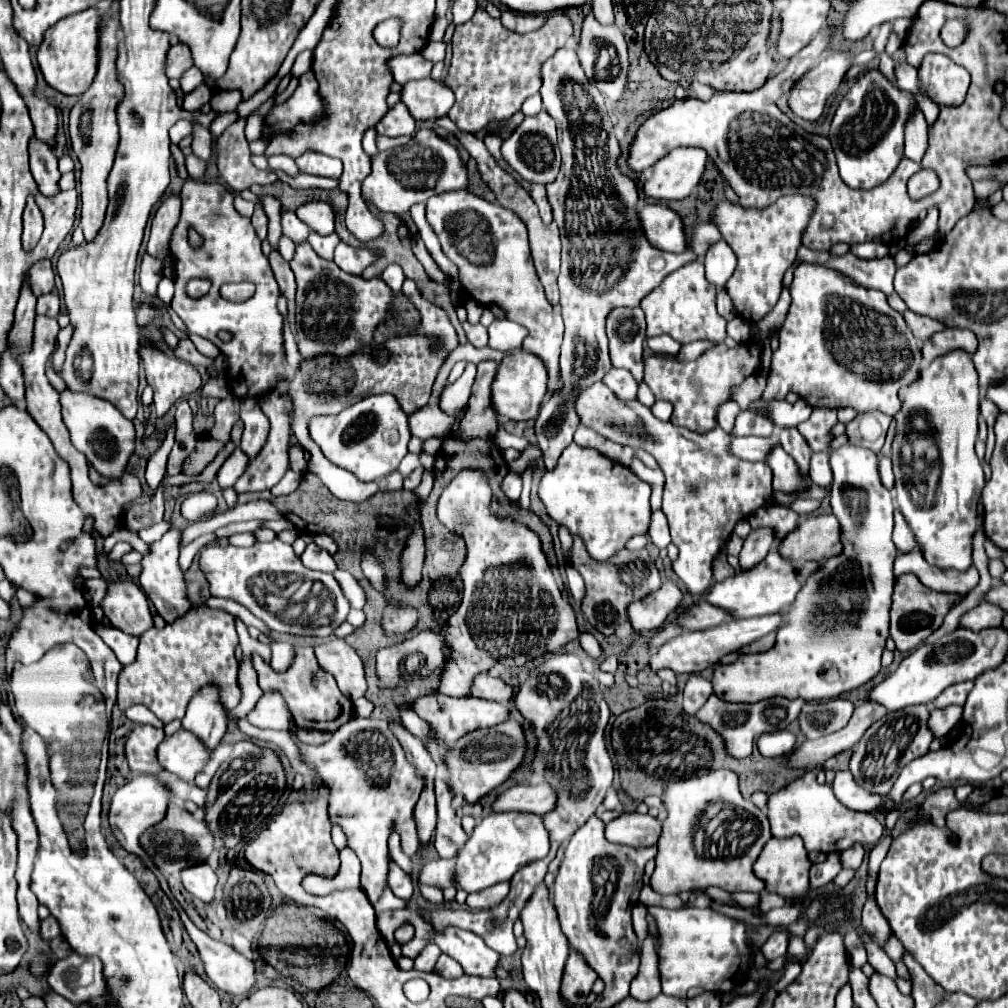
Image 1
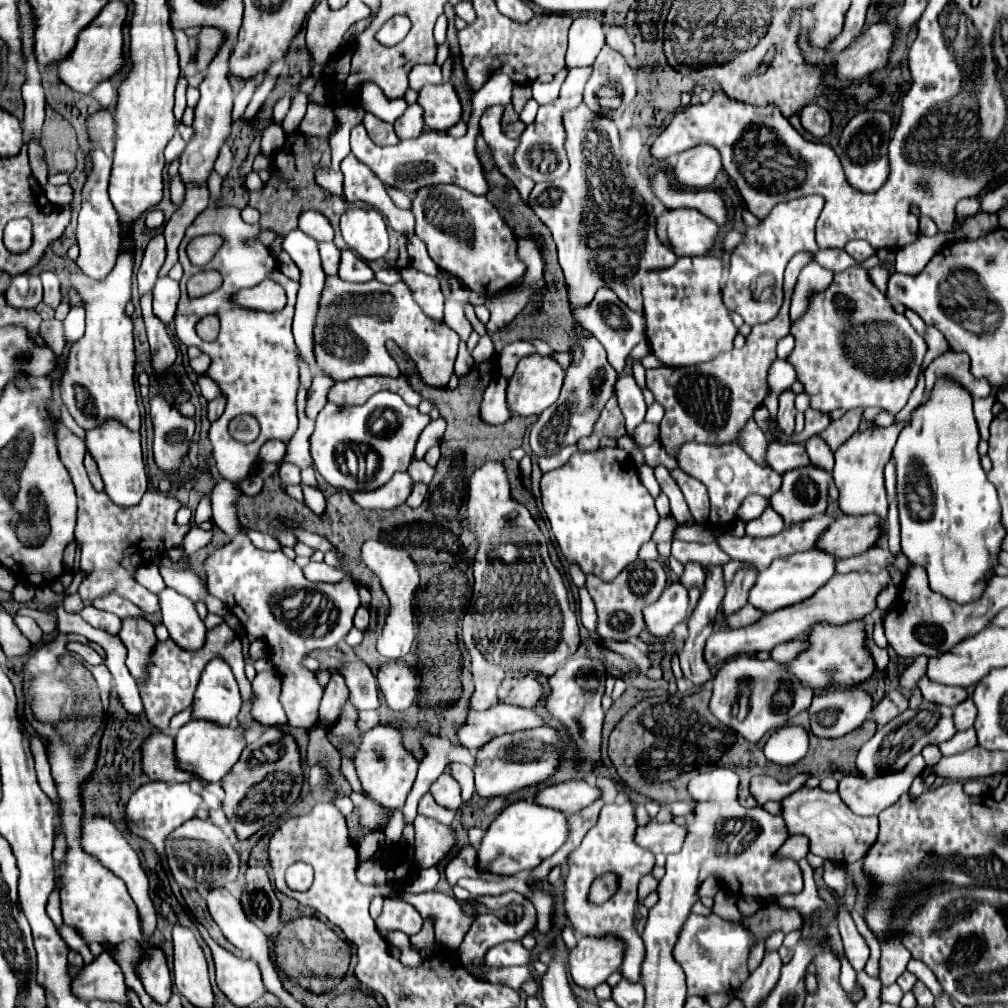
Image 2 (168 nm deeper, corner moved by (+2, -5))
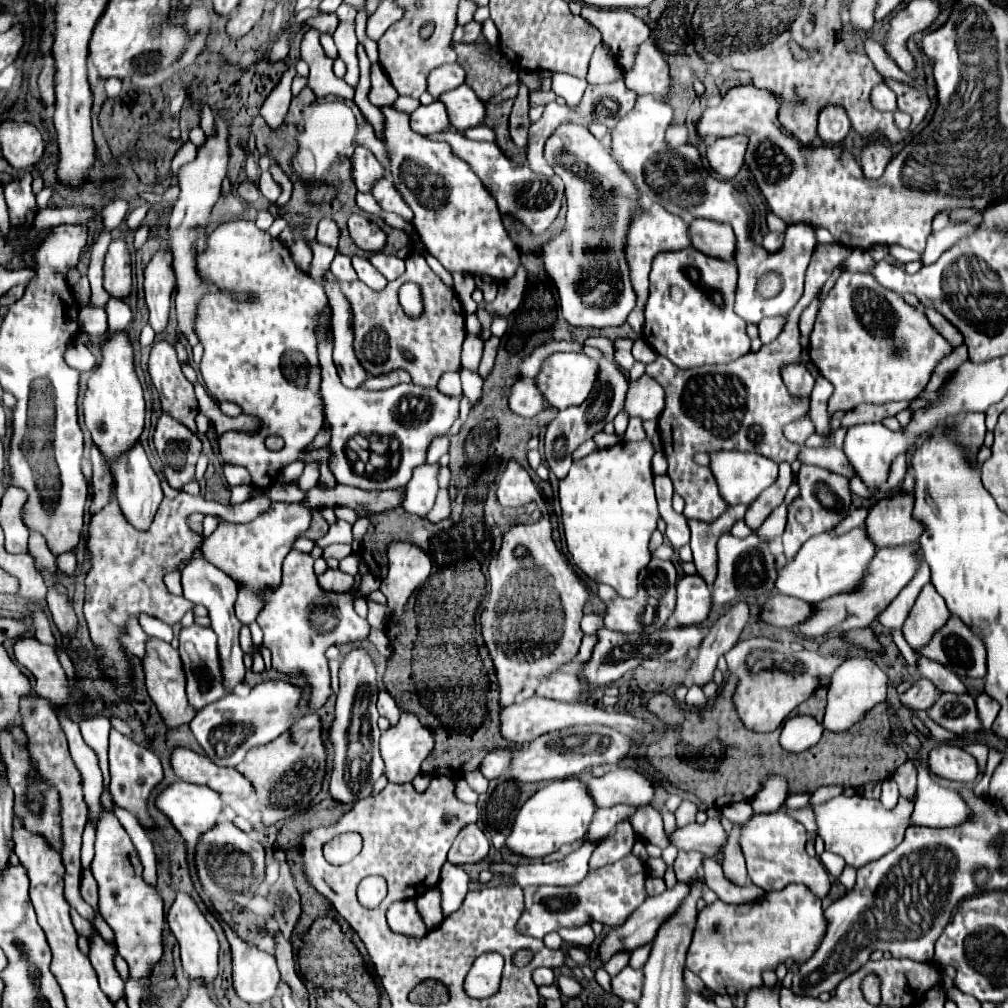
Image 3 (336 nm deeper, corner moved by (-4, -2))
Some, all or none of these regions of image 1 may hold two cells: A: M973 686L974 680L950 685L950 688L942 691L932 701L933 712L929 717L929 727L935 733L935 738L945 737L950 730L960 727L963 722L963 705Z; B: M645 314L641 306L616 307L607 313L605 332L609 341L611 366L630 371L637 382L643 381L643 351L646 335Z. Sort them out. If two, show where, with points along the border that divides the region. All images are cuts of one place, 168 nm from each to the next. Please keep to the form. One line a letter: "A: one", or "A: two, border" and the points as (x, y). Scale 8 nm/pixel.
A: two, border (962, 706), (950, 704), (941, 708), (933, 708)
B: one

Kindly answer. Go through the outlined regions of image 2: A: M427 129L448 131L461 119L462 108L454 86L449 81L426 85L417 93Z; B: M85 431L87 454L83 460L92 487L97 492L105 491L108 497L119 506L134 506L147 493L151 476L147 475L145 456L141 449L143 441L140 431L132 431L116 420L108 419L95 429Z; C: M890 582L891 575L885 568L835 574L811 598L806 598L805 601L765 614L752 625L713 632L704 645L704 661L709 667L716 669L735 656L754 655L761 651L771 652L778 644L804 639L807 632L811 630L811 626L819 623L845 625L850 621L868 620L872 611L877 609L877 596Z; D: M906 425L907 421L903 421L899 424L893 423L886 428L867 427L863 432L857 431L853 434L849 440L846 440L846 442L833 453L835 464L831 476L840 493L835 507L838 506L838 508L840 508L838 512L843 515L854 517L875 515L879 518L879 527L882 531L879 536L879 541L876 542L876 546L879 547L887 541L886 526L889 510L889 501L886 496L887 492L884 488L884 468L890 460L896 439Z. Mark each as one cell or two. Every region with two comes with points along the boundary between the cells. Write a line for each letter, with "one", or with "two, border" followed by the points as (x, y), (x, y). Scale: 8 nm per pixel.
A: one
B: two, border (87, 454), (94, 461), (105, 490)
C: one
D: one

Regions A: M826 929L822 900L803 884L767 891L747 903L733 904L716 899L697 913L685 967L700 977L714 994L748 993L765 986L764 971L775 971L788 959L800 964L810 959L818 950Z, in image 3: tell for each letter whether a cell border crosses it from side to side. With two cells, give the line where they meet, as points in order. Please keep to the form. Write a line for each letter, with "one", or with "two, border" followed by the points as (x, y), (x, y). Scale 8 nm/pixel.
A: one

